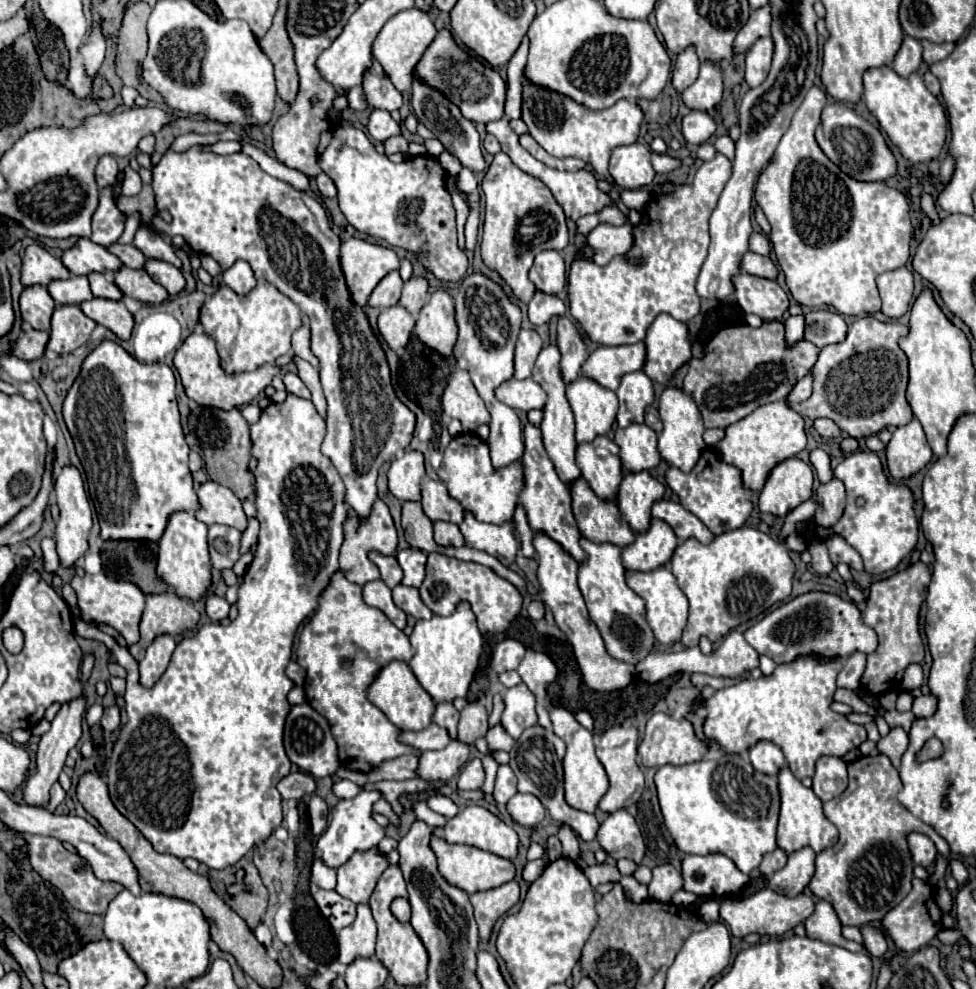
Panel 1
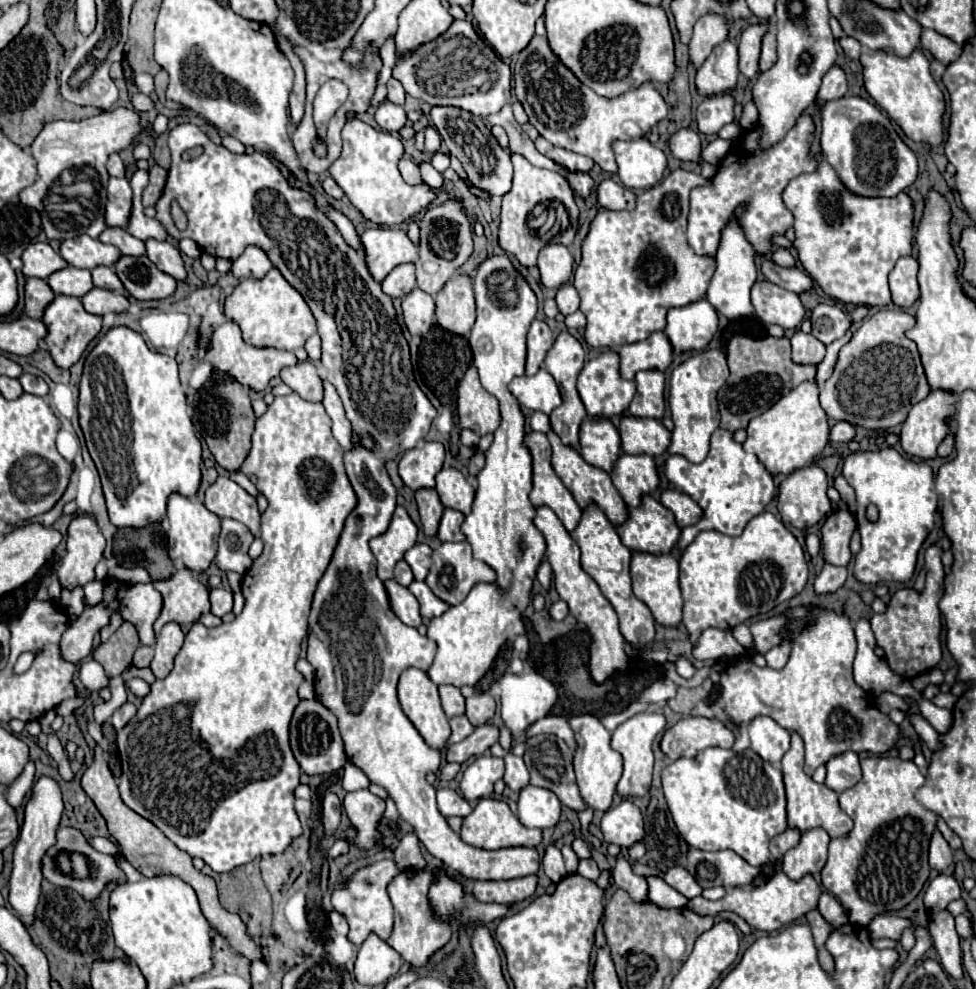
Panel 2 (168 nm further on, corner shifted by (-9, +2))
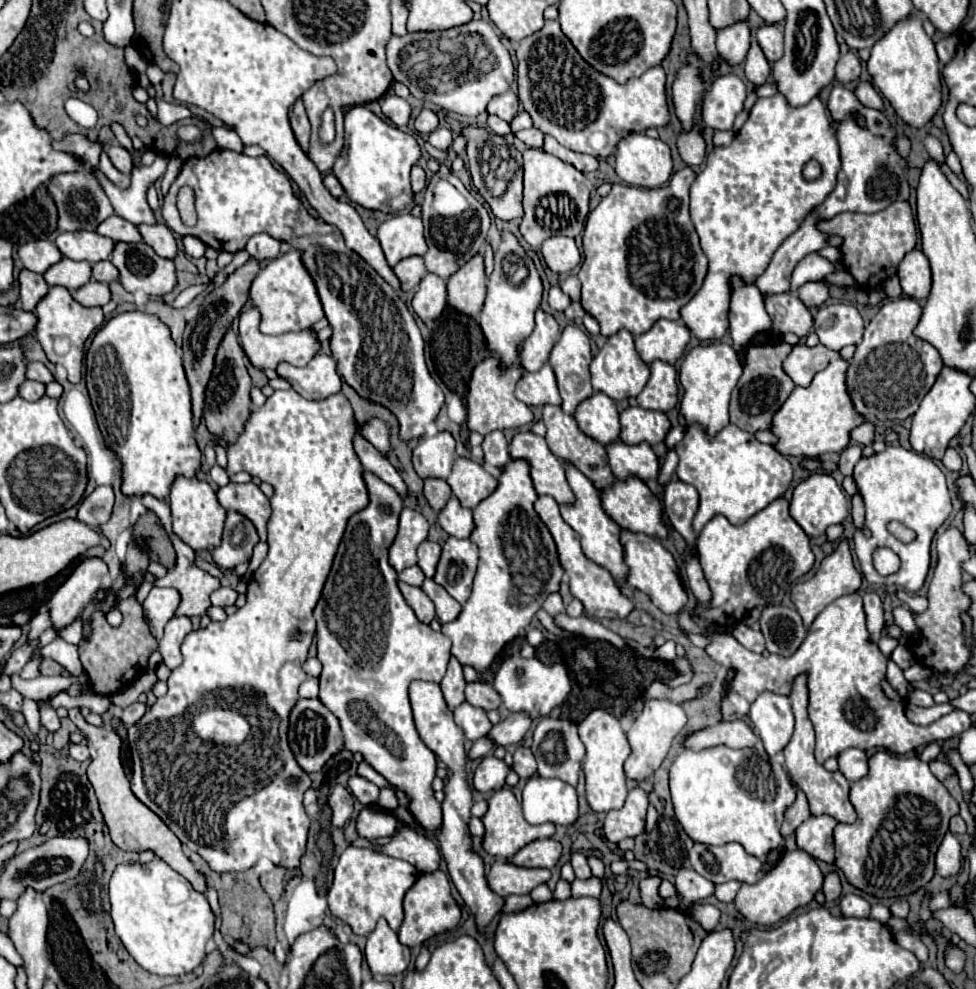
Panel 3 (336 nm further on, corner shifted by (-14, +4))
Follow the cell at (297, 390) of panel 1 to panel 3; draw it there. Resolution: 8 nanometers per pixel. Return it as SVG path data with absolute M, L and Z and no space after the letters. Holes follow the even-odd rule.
M316 355L306 367L278 363L276 373L286 379L304 399L326 399L340 391L342 377L336 369L336 359L330 355Z

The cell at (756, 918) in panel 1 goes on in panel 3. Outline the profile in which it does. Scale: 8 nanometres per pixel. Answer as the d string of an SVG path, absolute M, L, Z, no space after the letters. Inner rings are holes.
M794 849L794 851L786 851L784 857L778 861L778 865L770 869L758 883L754 885L744 883L734 903L736 903L736 909L748 921L756 925L774 925L786 915L790 915L794 909L806 907L814 899L814 893L822 889L822 881L824 881L824 875L818 863L814 861L814 857L806 855L806 851L802 849Z

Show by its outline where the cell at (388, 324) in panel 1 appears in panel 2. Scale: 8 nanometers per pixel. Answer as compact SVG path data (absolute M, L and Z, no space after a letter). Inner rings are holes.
M413 289L401 303L403 319L411 335L423 335L436 322L433 297L421 289Z

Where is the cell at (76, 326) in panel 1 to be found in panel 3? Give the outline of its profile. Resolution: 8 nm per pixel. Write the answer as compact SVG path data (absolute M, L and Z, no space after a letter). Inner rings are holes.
M50 287L50 291L40 299L34 309L38 323L34 327L34 335L46 351L46 357L54 365L62 365L68 371L68 381L78 383L82 377L82 361L84 361L84 343L86 339L104 323L104 315L100 307L82 307L72 299L66 287Z

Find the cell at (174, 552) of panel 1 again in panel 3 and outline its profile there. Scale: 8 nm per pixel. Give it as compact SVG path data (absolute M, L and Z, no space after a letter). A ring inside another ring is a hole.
M178 477L172 483L172 493L168 499L172 507L172 527L174 533L186 541L194 551L198 549L214 549L220 543L222 537L222 527L226 519L226 509L218 503L214 489L200 479L188 479L188 477Z

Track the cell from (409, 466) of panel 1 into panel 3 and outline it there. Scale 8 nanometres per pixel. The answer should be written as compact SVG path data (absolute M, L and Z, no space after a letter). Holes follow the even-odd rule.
M442 431L434 437L422 437L420 445L414 449L412 461L414 469L422 479L440 477L446 479L454 465L456 441L448 431Z

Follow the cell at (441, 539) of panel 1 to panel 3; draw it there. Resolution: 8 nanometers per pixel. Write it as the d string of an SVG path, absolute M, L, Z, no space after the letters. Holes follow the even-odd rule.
M450 497L450 501L446 503L446 507L440 511L440 527L448 533L454 535L458 539L466 539L470 537L470 533L474 531L474 519L472 519L472 509L466 509L460 505L458 497Z

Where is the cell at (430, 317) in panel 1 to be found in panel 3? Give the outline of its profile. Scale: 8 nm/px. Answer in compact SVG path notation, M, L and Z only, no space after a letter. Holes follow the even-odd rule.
M478 251L448 279L448 301L456 311L476 317L484 305L484 297L486 297L484 253Z

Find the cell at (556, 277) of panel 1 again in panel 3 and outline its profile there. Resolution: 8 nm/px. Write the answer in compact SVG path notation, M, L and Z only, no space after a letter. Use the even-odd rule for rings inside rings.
M550 237L542 243L542 255L546 265L554 273L568 273L580 263L580 251L572 237Z

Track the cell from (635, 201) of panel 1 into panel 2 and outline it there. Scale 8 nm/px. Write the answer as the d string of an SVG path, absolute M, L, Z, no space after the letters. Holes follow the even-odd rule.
M533 37L531 43L519 53L515 63L515 93L523 103L529 123L555 147L591 157L603 171L615 175L617 163L613 161L613 143L639 139L667 115L663 97L651 83L627 91L615 99L599 97L595 91L577 81L577 77L553 55L545 37Z

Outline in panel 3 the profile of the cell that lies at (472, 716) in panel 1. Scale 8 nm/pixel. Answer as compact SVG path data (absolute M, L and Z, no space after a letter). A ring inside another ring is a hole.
M482 681L466 683L466 701L474 707L482 707L484 711L500 707L500 695L488 683Z

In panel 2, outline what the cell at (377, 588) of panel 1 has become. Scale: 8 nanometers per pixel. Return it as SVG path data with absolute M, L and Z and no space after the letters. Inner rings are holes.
M395 579L385 581L385 589L389 595L389 605L391 611L405 623L411 627L419 627L421 625L421 615L419 615L419 603L417 599L411 595L411 591L403 585L399 585Z

